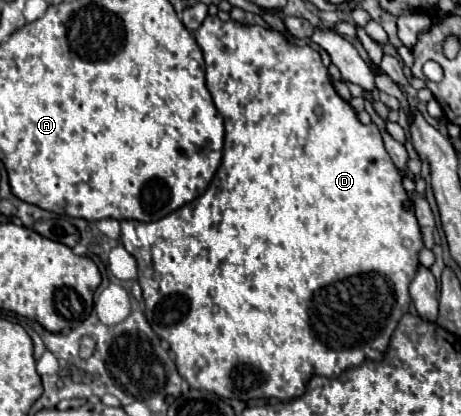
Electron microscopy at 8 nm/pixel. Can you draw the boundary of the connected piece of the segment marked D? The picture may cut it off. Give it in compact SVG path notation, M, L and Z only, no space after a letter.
M207 16L205 22L201 24L199 30L195 30L195 40L199 44L199 48L203 50L203 56L205 56L205 66L207 66L207 88L213 96L213 102L219 110L219 114L223 116L225 120L225 146L223 146L223 160L221 160L221 166L217 170L217 174L213 176L209 188L199 196L195 198L193 202L181 206L179 210L167 214L165 218L157 220L157 222L139 222L139 220L123 220L121 222L121 244L125 246L125 250L137 260L137 266L139 266L139 284L143 288L143 300L145 300L145 316L147 316L147 322L151 324L151 328L155 330L155 334L159 334L159 338L167 340L169 342L169 348L171 352L175 354L175 366L179 370L179 376L187 380L187 384L191 388L197 388L197 390L207 390L207 392L213 392L213 394L219 394L221 398L225 400L257 400L257 398L279 398L279 400L291 400L291 398L299 398L303 396L305 392L305 386L309 382L309 378L313 374L319 374L319 376L327 376L327 378L337 378L341 372L353 368L353 366L359 366L363 360L381 360L383 358L383 352L385 348L389 346L389 338L399 322L399 318L407 312L409 304L411 304L411 294L409 294L409 284L419 268L419 260L417 260L417 252L423 248L423 240L421 240L421 232L419 232L419 226L417 226L417 220L415 220L415 214L413 212L407 212L403 208L403 202L405 202L405 188L401 184L401 176L397 172L397 168L393 166L385 146L383 146L383 138L379 138L379 128L375 124L361 124L357 120L357 114L355 110L349 106L349 102L345 102L333 88L331 80L327 80L327 68L323 66L321 62L321 56L315 48L311 46L295 46L295 44L289 44L285 40L285 36L277 30L271 30L271 28L263 28L263 26L251 26L251 24L241 24L241 22L235 22L235 20L229 20L229 22L221 22L217 16Z

